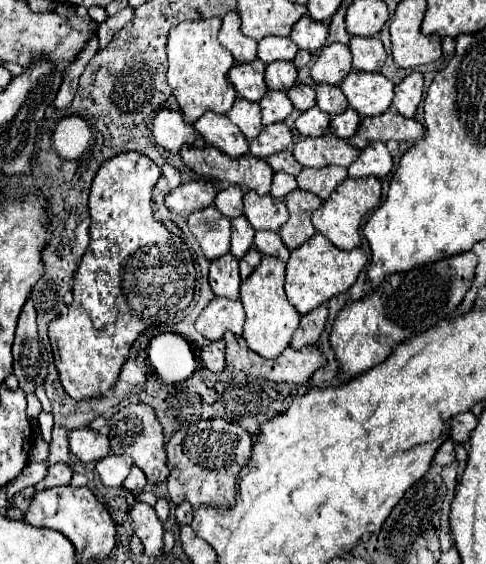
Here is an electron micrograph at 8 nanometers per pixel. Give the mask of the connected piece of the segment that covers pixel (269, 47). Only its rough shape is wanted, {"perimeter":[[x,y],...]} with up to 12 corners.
{"perimeter":[[277,36],[259,42],[257,56],[265,64],[293,60],[297,46]]}

